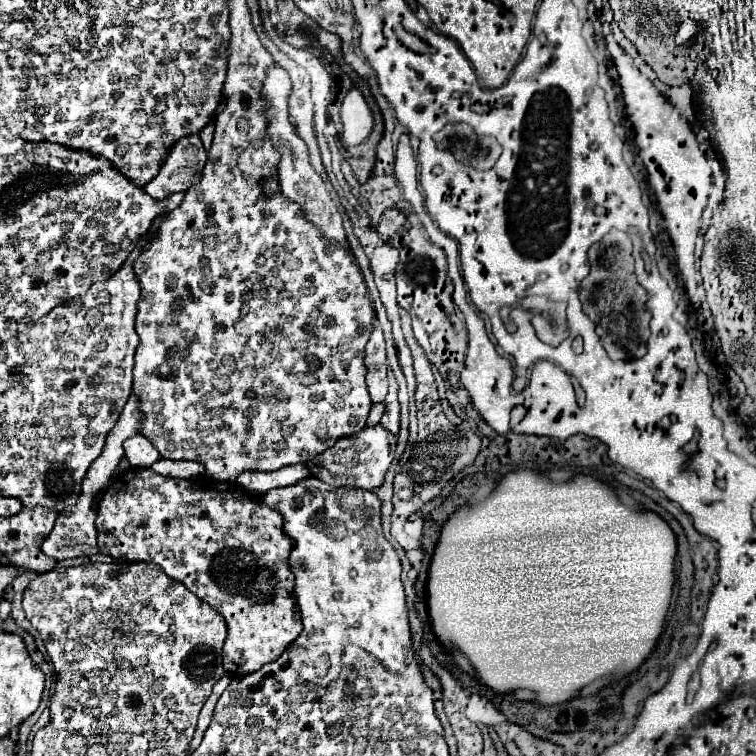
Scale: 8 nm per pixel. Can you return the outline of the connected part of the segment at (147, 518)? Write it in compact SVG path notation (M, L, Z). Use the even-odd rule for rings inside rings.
M151 469L123 471L101 493L95 527L101 553L115 559L123 557L159 565L165 575L183 583L225 617L227 639L223 645L223 667L227 673L249 675L265 663L275 661L299 637L303 625L293 599L293 573L287 565L291 539L283 533L283 519L277 511L265 507L255 493L245 491L237 483L217 483L209 477L175 479L157 475Z

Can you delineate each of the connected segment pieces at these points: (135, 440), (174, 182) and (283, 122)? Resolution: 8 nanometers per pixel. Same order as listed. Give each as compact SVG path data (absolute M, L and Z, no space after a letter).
M143 435L127 439L123 443L123 449L125 449L125 457L129 459L129 463L133 467L151 467L153 461L157 461L161 457L157 447Z
M187 135L171 147L169 157L163 161L157 177L145 185L145 193L157 201L163 201L177 191L187 191L193 183L201 181L203 167L203 143L199 135Z
M273 63L271 67L265 69L265 87L263 87L263 99L267 103L267 109L265 109L265 119L267 119L265 133L269 135L269 141L271 141L273 149L281 153L281 159L279 159L279 185L281 185L281 193L289 201L293 201L293 203L297 203L301 207L301 211L305 213L305 219L309 223L313 223L321 231L323 237L333 239L339 247L343 247L343 249L349 251L349 245L347 245L347 239L345 239L345 231L343 231L343 225L341 225L341 215L337 213L337 207L331 201L331 197L329 197L329 193L325 189L323 179L311 167L305 143L297 137L293 125L289 123L289 113L287 113L289 95L291 95L289 73L281 65Z

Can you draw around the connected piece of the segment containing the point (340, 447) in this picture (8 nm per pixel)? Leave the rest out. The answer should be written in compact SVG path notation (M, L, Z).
M383 425L365 427L359 433L337 439L333 447L309 459L305 467L311 471L311 475L329 483L331 487L361 487L361 489L373 491L379 485L383 485L385 473L393 461L395 443L397 443L397 437L391 431L387 431Z

